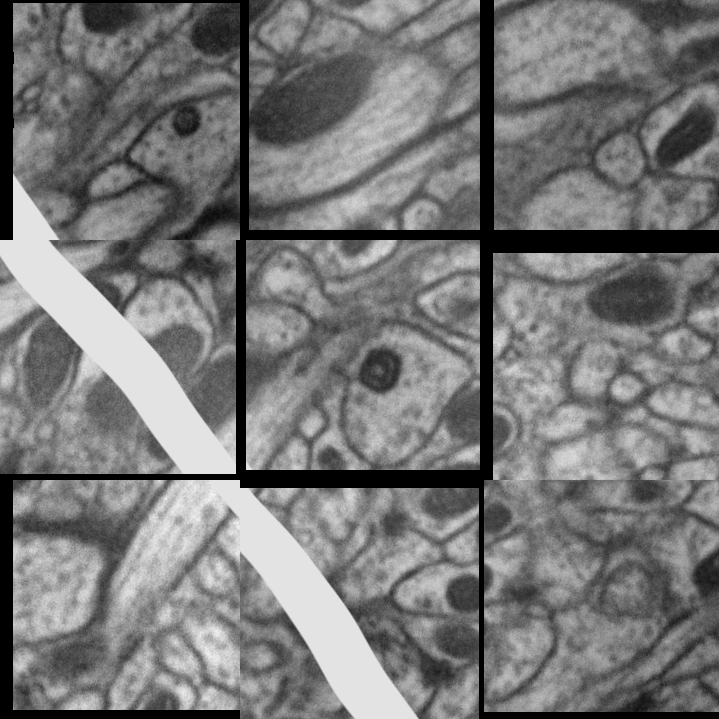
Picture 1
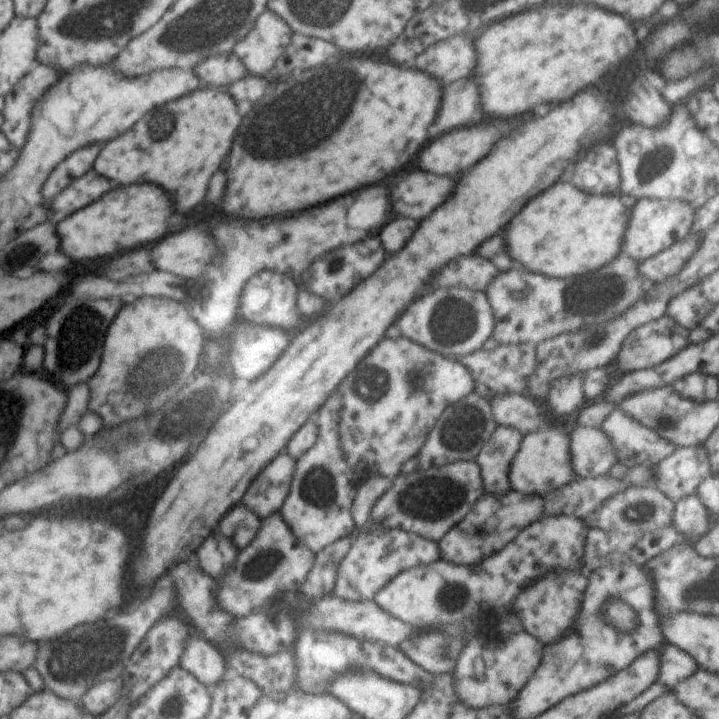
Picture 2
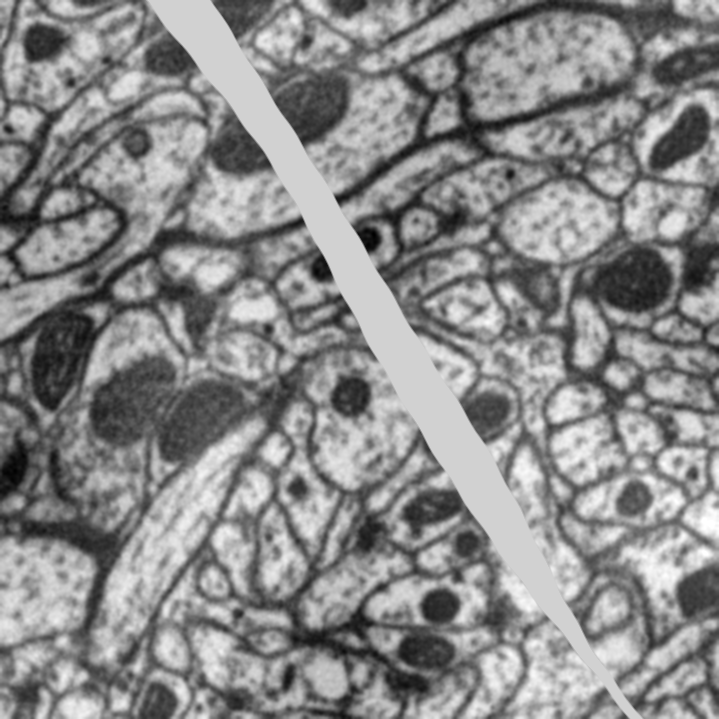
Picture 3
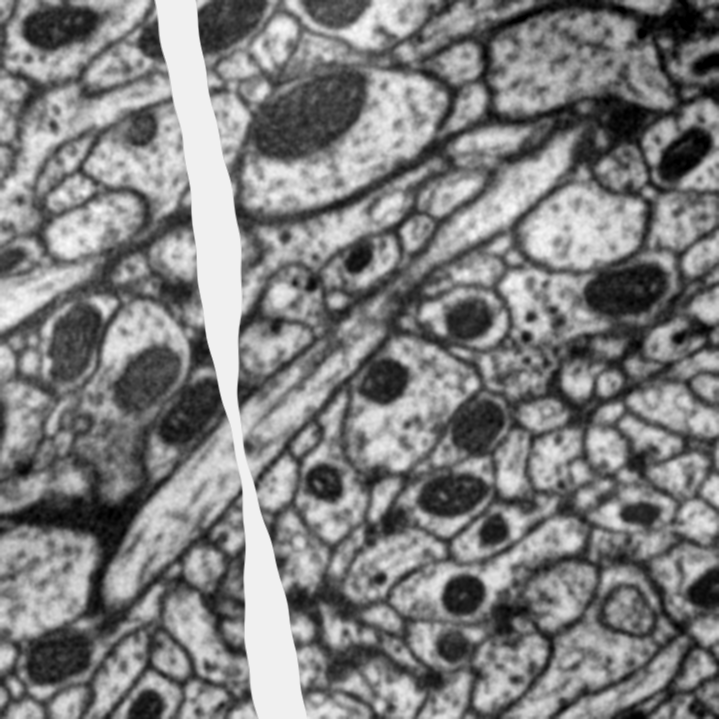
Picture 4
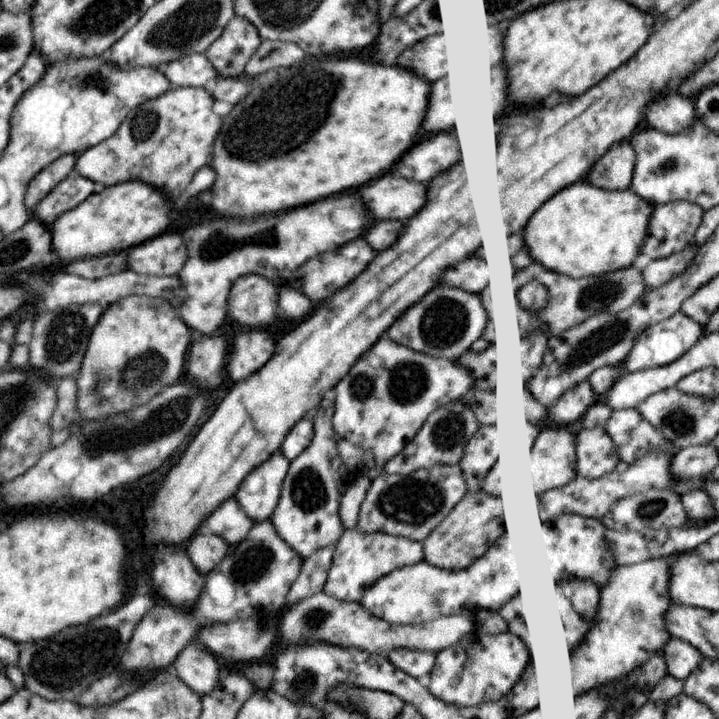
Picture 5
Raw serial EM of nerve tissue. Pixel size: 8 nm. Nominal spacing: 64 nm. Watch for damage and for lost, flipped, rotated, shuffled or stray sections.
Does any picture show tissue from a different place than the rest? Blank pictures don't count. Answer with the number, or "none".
none

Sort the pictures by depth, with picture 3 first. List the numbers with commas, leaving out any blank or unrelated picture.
3, 1, 4, 2, 5

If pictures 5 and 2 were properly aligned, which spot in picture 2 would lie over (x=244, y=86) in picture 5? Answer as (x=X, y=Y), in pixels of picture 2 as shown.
(x=270, y=82)

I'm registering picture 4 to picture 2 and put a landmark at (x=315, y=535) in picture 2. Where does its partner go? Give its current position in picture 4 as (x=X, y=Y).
(x=325, y=533)

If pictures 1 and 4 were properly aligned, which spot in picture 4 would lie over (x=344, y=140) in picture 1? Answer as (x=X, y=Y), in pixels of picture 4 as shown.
(x=340, y=157)

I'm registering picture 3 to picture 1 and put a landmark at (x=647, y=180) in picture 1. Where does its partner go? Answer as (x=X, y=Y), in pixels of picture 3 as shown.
(x=638, y=188)

